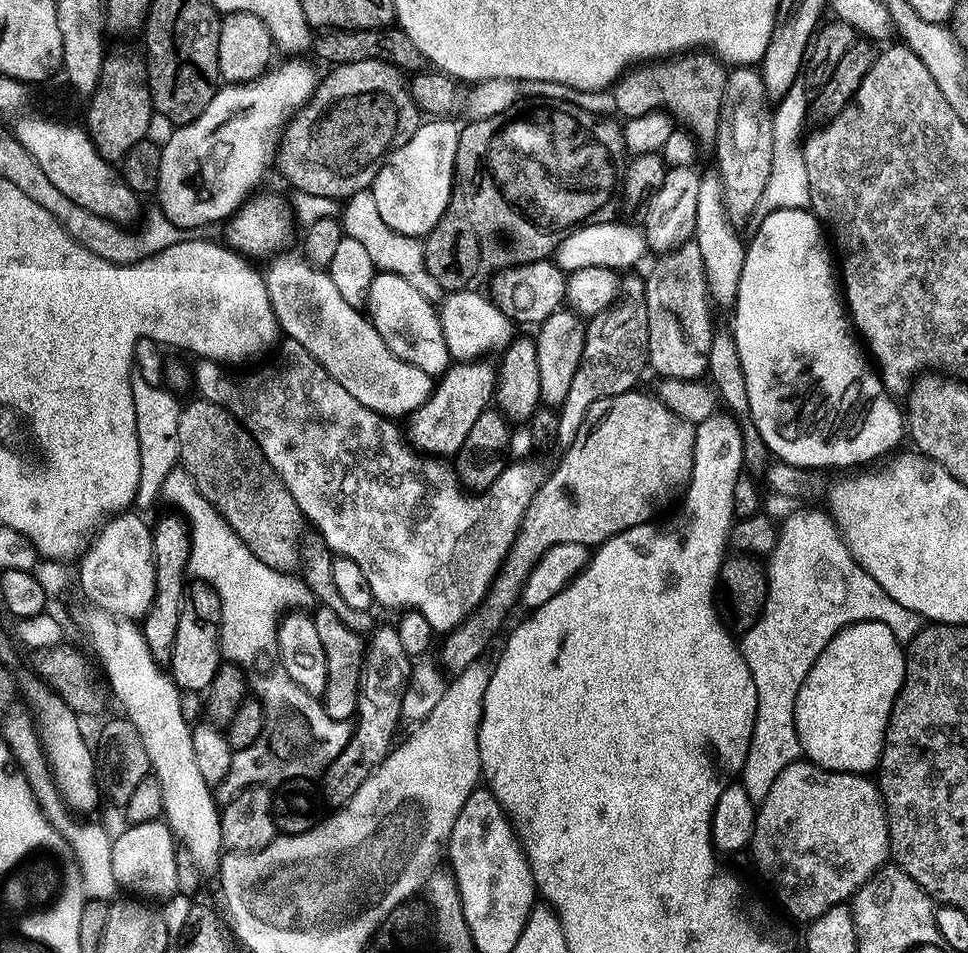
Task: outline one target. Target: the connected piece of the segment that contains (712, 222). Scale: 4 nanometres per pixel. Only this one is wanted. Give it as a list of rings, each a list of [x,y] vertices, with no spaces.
[[[715,171],[704,172],[698,186],[698,218],[694,243],[702,250],[704,273],[708,279],[708,295],[711,303],[735,305],[738,294],[738,282],[742,278],[745,241],[740,241],[736,233],[737,225],[728,217],[724,208],[724,187]]]

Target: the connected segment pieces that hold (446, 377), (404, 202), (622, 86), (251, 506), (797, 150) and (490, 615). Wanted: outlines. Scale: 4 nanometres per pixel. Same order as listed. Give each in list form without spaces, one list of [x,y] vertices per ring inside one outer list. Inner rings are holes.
[[[484,360],[459,361],[449,365],[437,381],[434,394],[431,393],[424,404],[410,414],[411,420],[421,422],[412,434],[421,451],[438,458],[452,458],[463,451],[461,448],[467,445],[472,426],[495,397],[497,371],[486,363]]]
[[[448,118],[425,119],[416,127],[412,136],[407,137],[403,143],[388,153],[374,178],[370,190],[374,194],[374,202],[378,202],[378,214],[382,214],[382,222],[386,222],[398,234],[417,238],[427,237],[448,209],[455,170],[455,151],[458,148],[460,134],[460,128],[452,125],[450,121],[452,120]]]
[[[689,50],[671,58],[635,65],[610,89],[621,117],[667,112],[673,121],[691,132],[701,145],[712,146],[716,143],[722,102],[728,94],[728,74],[729,69],[719,56],[707,50]]]
[[[201,398],[193,399],[188,405],[185,403],[181,407],[178,418],[179,463],[192,479],[196,491],[224,517],[224,521],[236,532],[236,537],[255,553],[259,560],[275,565],[276,552],[296,552],[300,548],[300,535],[306,526],[300,507],[271,468],[270,462],[260,452],[252,433],[244,428],[240,429],[240,424],[236,421],[239,419],[222,405]]]
[[[800,77],[795,80],[790,90],[780,101],[777,101],[772,115],[772,128],[774,130],[774,158],[770,172],[770,179],[762,190],[761,199],[754,208],[754,214],[748,221],[751,231],[756,231],[762,224],[767,214],[776,209],[808,208],[809,178],[806,173],[804,151],[802,147],[803,128],[806,128],[808,119],[808,101],[810,90],[806,80]]]
[[[633,390],[617,396],[604,397],[594,402],[587,410],[585,420],[571,437],[572,445],[565,450],[560,465],[549,471],[548,480],[534,494],[508,556],[474,613],[476,624],[468,622],[463,625],[460,633],[464,633],[458,637],[458,644],[460,648],[468,648],[470,655],[479,654],[488,632],[498,631],[500,623],[507,618],[508,611],[514,606],[517,607],[526,578],[531,574],[532,567],[542,558],[542,554],[550,550],[550,546],[566,542],[599,546],[610,536],[617,536],[620,532],[649,523],[659,508],[666,507],[676,495],[677,499],[685,491],[688,481],[692,478],[692,455],[697,455],[698,452],[693,421],[684,420],[678,414],[672,413],[655,395],[648,393],[647,396],[640,391]]]

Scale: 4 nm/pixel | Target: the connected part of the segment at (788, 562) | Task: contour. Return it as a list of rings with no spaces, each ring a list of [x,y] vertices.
[[[800,508],[797,512],[790,513],[784,522],[781,521],[776,546],[769,553],[766,562],[768,590],[763,610],[758,619],[743,631],[743,638],[740,638],[738,644],[751,677],[754,678],[756,692],[756,726],[740,772],[745,790],[754,800],[763,799],[778,774],[786,766],[795,763],[801,753],[795,722],[797,694],[808,677],[809,670],[817,665],[820,654],[827,651],[831,640],[840,631],[836,624],[846,628],[862,620],[876,620],[886,625],[901,642],[913,640],[922,627],[920,615],[894,602],[894,598],[890,598],[890,594],[886,594],[886,590],[882,590],[882,586],[874,582],[865,568],[861,568],[859,564],[848,564],[850,560],[844,560],[844,564],[836,568],[836,540],[840,536],[833,519],[816,508]]]

